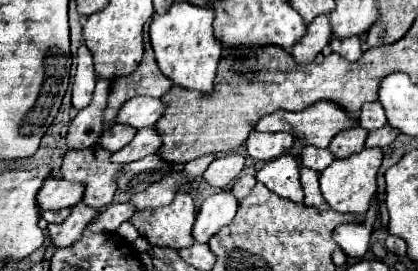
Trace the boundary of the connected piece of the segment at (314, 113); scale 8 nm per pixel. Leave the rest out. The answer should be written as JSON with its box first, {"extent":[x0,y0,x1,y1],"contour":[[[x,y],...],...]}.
{"extent":[256,101,356,149],"contour":[[[318,101],[302,111],[296,113],[288,113],[288,111],[274,111],[266,117],[262,117],[256,125],[256,131],[266,131],[266,133],[278,133],[278,131],[286,131],[290,135],[294,135],[296,139],[302,141],[304,147],[312,145],[312,147],[320,147],[326,149],[330,145],[330,139],[334,139],[334,135],[338,135],[340,131],[350,129],[356,123],[356,119],[338,103],[334,101]]]}

